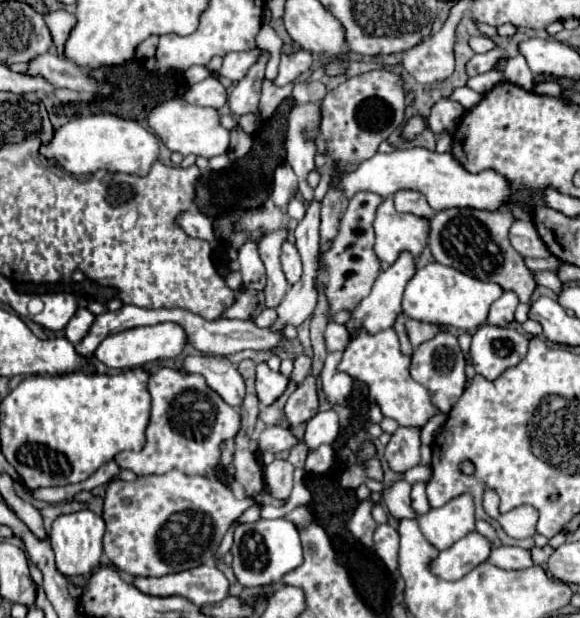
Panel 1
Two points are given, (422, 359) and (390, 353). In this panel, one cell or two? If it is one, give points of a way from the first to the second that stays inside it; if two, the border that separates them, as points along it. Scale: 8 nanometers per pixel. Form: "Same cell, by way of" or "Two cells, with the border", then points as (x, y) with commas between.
Two cells, with the border (412, 353), (411, 376), (418, 383), (431, 390), (432, 401), (441, 412)

